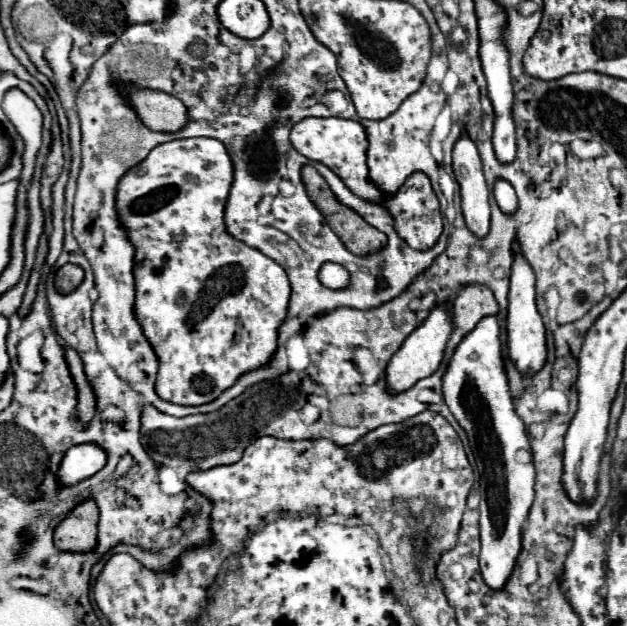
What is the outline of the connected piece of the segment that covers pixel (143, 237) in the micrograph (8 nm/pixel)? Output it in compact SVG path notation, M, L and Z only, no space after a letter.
M184 138L170 140L152 148L152 152L136 166L132 166L120 178L116 186L116 216L120 216L120 224L128 228L128 240L136 244L136 320L140 320L140 328L144 328L146 340L152 344L152 350L158 358L158 376L156 376L156 394L162 400L182 406L200 406L216 400L226 388L230 388L242 374L266 366L274 356L278 346L278 328L286 318L288 300L290 300L290 282L280 264L272 258L264 256L260 250L246 246L244 242L232 238L224 226L224 206L228 198L228 190L232 184L232 160L220 140L214 138Z

